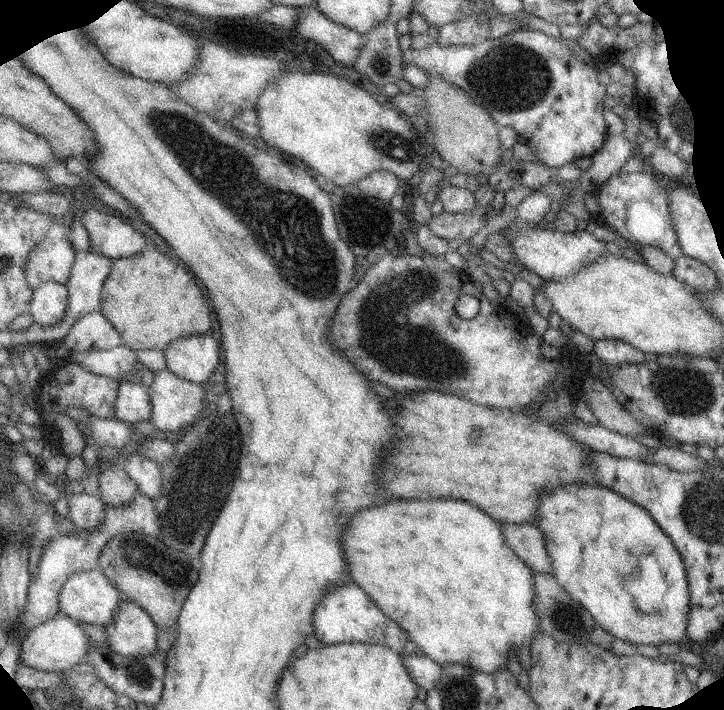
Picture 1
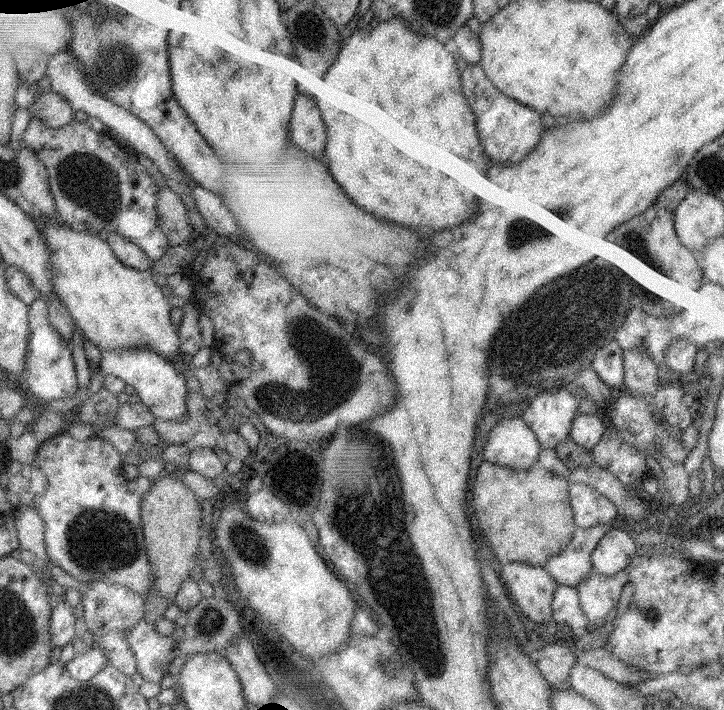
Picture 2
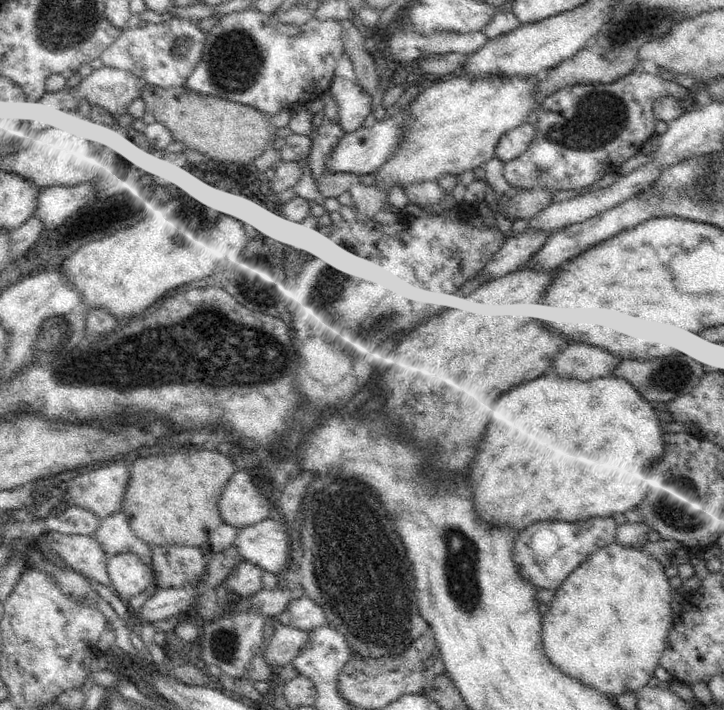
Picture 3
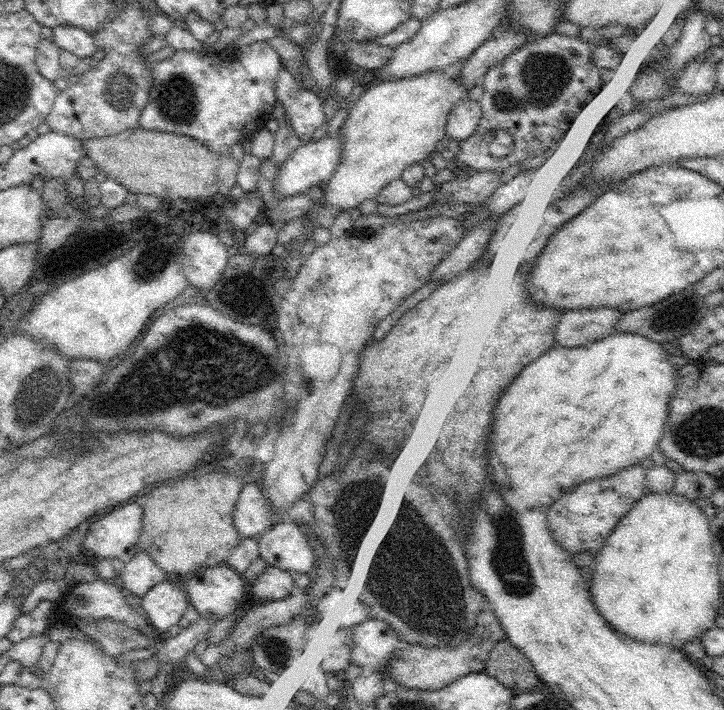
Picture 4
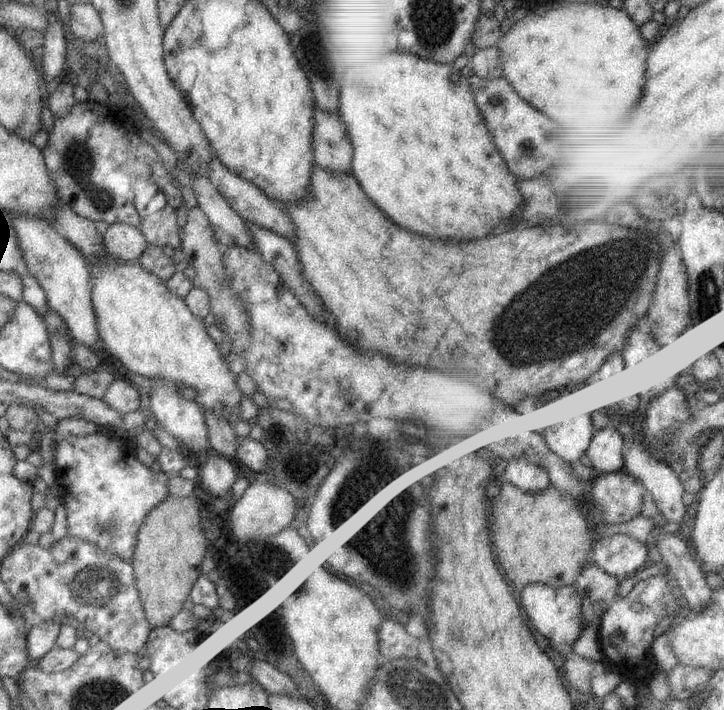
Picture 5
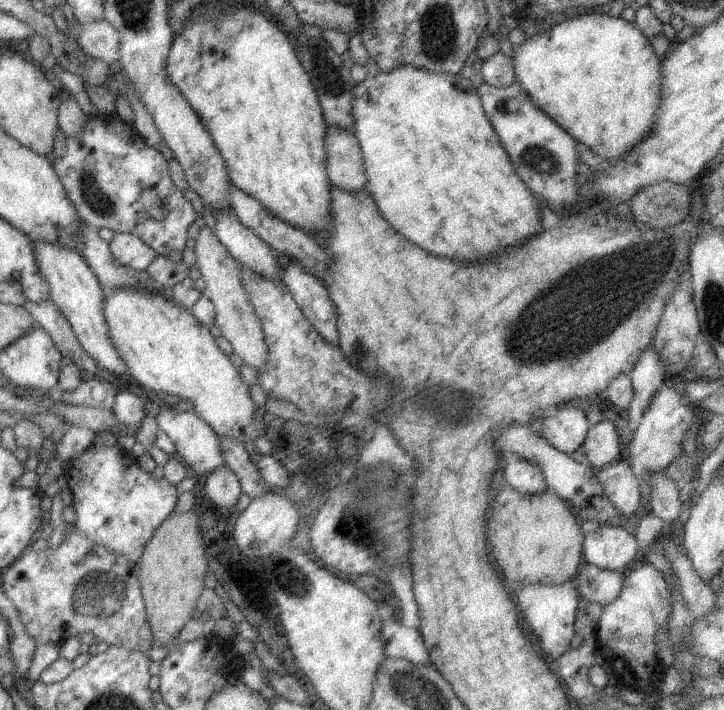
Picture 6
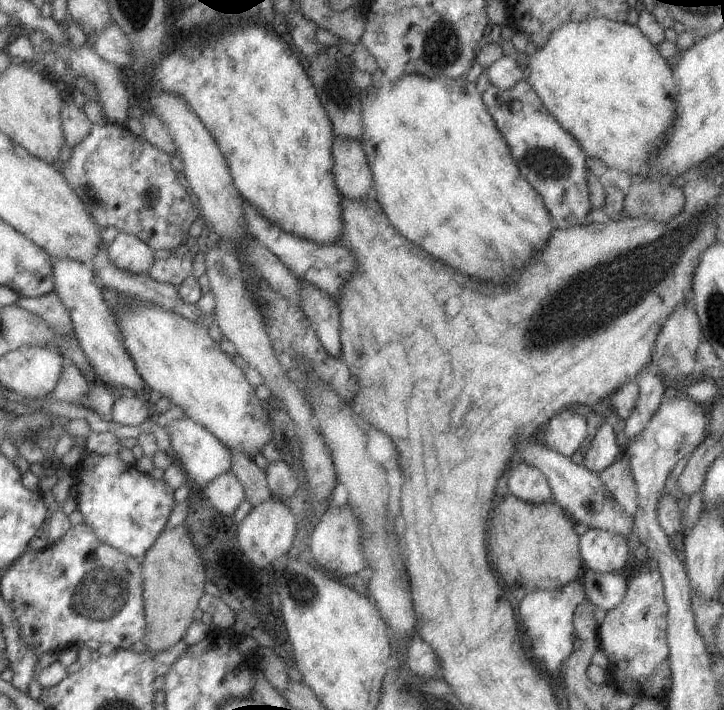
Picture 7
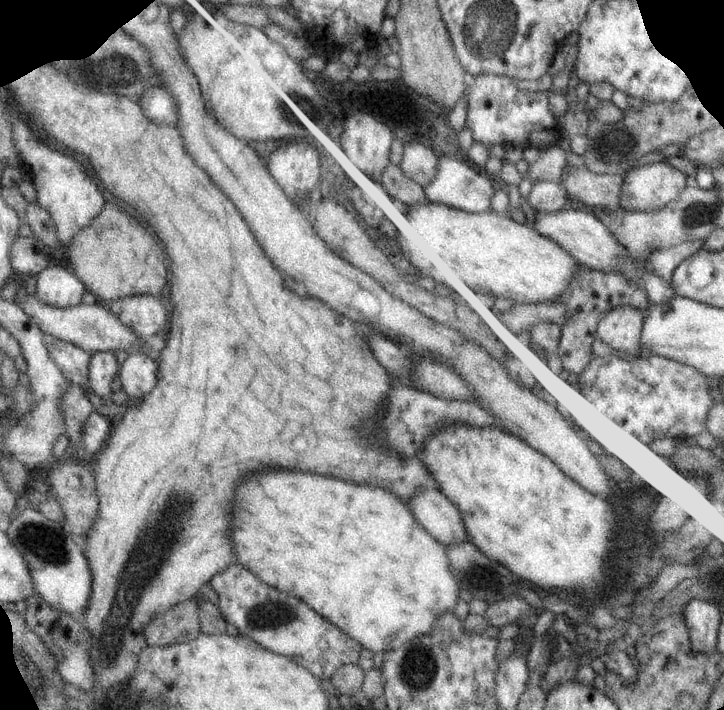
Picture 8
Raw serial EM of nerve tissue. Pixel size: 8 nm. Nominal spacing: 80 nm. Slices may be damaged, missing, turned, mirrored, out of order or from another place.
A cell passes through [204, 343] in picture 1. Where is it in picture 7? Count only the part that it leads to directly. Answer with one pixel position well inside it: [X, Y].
[526, 483]

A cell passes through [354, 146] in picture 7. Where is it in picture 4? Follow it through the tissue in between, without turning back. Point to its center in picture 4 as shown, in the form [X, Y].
[583, 327]

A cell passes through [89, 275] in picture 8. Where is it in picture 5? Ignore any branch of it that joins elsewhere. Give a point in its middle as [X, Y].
[544, 537]

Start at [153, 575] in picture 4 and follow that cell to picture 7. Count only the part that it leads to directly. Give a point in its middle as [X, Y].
[604, 591]

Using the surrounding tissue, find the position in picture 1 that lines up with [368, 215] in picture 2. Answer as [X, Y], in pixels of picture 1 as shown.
[421, 491]

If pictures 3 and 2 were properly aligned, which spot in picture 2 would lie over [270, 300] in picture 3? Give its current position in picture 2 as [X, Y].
[312, 466]

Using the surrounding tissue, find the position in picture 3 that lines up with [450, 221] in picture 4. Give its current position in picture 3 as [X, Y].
[479, 239]

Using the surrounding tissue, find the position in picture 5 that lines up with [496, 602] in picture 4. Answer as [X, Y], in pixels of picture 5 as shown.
[602, 214]

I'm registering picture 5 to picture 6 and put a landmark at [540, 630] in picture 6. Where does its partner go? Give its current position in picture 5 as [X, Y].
[545, 638]

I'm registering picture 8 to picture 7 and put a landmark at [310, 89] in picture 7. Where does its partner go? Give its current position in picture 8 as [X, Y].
[522, 575]

